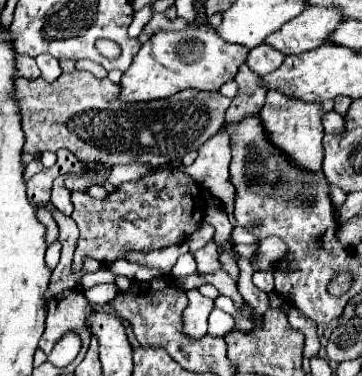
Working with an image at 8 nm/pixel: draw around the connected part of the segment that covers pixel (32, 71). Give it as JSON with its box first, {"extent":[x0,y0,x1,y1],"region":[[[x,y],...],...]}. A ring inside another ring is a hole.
{"extent":[16,55,40,81],"region":[[[18,55],[16,57],[16,69],[18,69],[20,77],[26,77],[30,81],[34,81],[34,79],[40,77],[40,69],[36,67],[34,57],[30,57],[30,55]]]}

